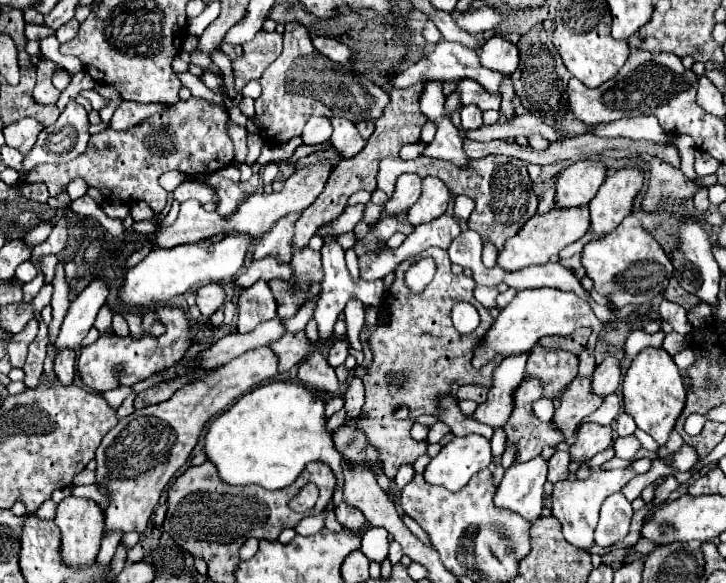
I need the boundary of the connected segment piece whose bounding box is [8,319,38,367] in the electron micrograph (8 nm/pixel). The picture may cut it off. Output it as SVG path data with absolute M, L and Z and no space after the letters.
M32 319L24 331L16 333L10 343L8 343L8 355L10 355L10 363L12 367L24 367L24 361L26 361L26 353L28 353L28 345L36 339L36 333L38 333L38 321Z

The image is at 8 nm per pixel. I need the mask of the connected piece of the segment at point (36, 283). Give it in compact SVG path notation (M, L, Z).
M38 271L38 275L30 282L26 283L22 291L24 293L23 301L29 303L36 294L40 291L41 287L45 283L45 278L42 271Z

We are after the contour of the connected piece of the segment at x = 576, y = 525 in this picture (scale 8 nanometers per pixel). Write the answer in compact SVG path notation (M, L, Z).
M642 457L636 459L632 463L632 467L628 469L614 469L614 471L592 471L592 475L584 481L576 479L576 481L558 481L554 485L554 497L552 497L552 515L562 523L562 533L568 539L568 543L572 543L578 549L590 549L594 547L594 529L598 525L598 511L602 501L612 495L618 493L634 475L638 473L646 473L652 465L652 459Z

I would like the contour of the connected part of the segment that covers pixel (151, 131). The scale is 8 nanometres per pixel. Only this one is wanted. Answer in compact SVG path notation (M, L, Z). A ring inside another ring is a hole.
M190 97L188 101L178 101L170 105L168 111L146 119L134 127L134 131L116 131L104 129L90 137L88 149L64 165L36 165L26 173L26 183L46 183L50 197L58 197L58 191L64 191L66 185L80 177L88 187L96 187L108 201L134 205L146 201L156 213L166 205L166 191L160 187L158 179L166 171L182 171L186 175L212 173L232 163L234 143L226 129L228 109L224 105L214 105L206 99ZM164 135L170 141L170 149L152 149L152 137Z

